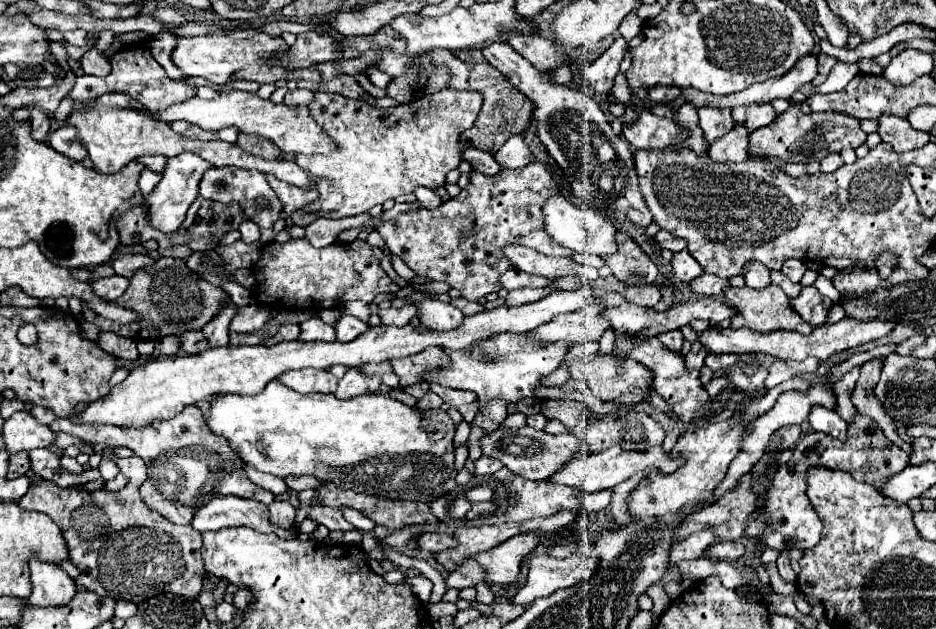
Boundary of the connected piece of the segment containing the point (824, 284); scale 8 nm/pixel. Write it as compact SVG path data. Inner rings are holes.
M820 275L818 277L818 281L814 283L816 285L816 289L822 293L822 295L826 295L828 299L832 299L834 303L838 303L842 297L840 297L840 293L834 289L834 285L832 285L832 281L830 279L826 279L824 275Z

